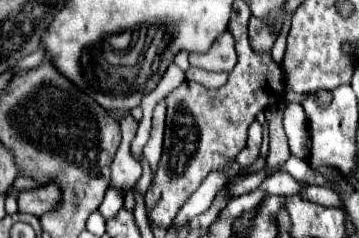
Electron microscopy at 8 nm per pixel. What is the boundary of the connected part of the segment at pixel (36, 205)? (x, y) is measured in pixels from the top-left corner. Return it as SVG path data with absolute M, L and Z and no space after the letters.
M51 183L43 189L35 189L35 191L21 191L17 195L17 203L19 203L19 211L21 213L31 213L35 217L41 217L49 211L53 211L61 201L61 187L57 183Z

